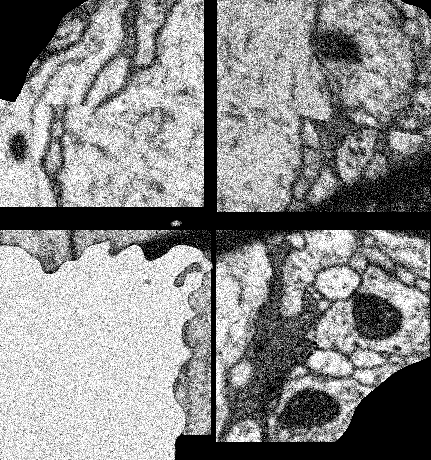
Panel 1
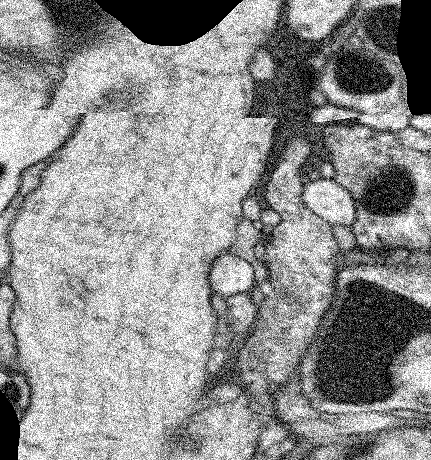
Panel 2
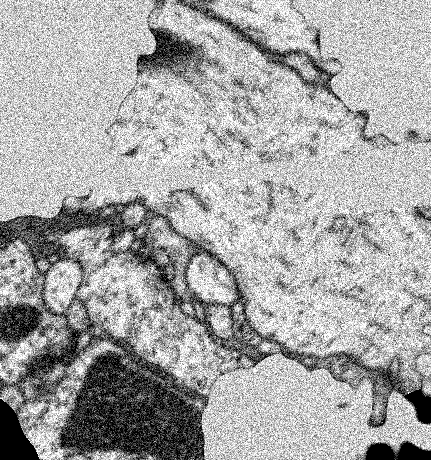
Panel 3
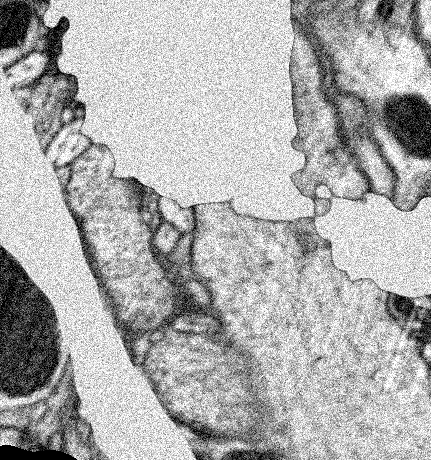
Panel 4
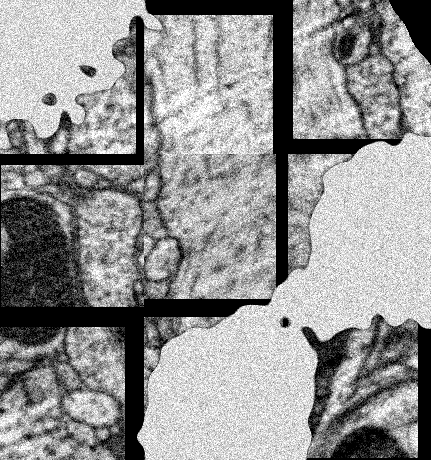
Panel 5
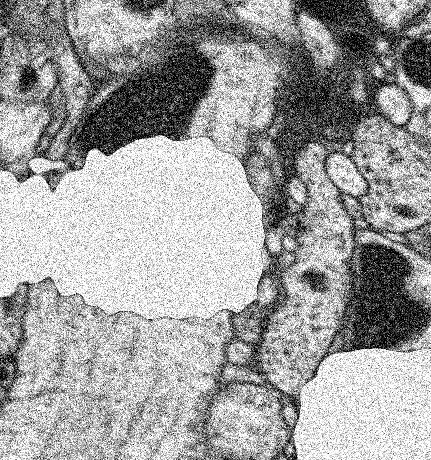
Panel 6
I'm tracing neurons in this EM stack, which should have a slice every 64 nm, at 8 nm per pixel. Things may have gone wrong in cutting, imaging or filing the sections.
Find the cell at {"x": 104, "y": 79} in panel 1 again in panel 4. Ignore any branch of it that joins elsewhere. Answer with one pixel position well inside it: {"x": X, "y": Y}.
{"x": 380, "y": 176}

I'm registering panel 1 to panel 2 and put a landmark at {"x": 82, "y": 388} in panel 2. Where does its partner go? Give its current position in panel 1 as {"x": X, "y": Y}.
{"x": 234, "y": 26}

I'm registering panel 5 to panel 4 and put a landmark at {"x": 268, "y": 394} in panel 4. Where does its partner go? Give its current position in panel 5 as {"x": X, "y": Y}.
{"x": 169, "y": 87}

